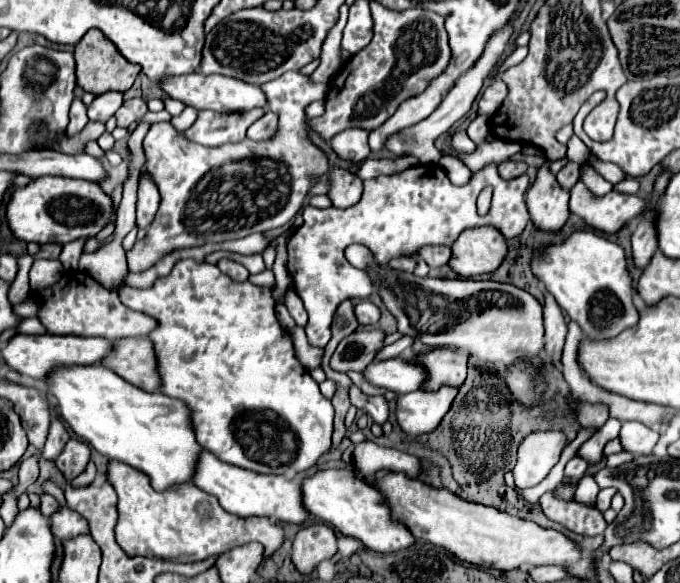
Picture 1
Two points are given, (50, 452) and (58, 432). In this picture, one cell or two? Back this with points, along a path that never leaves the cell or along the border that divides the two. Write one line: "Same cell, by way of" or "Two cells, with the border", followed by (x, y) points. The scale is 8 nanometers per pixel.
Same cell, by way of (56, 442)

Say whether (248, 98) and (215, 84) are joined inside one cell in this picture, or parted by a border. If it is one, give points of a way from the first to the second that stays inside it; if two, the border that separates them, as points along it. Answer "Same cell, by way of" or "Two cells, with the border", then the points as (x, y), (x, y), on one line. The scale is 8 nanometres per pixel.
Same cell, by way of (243, 93)

